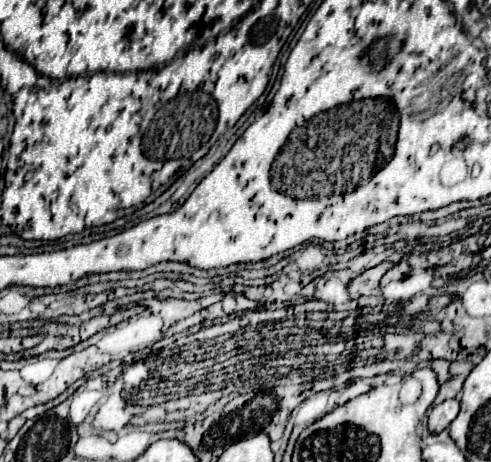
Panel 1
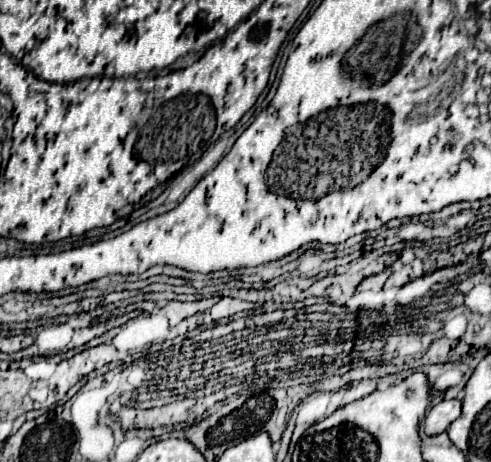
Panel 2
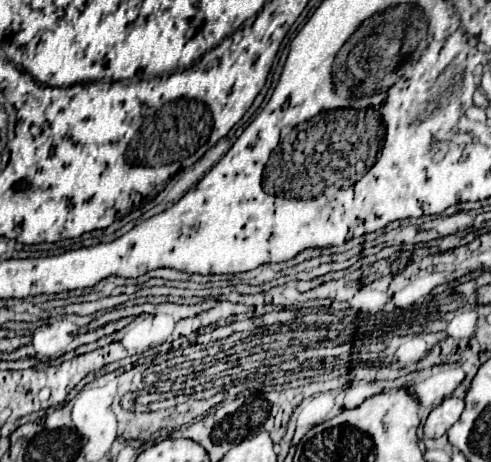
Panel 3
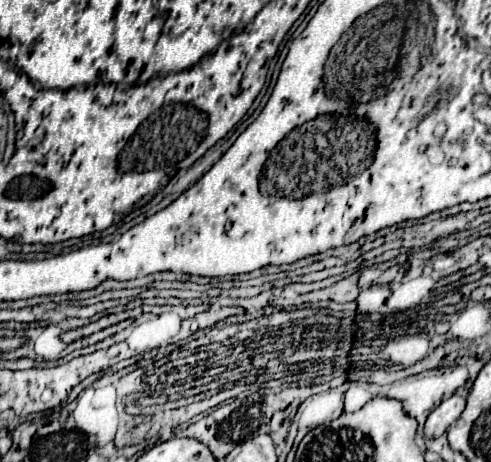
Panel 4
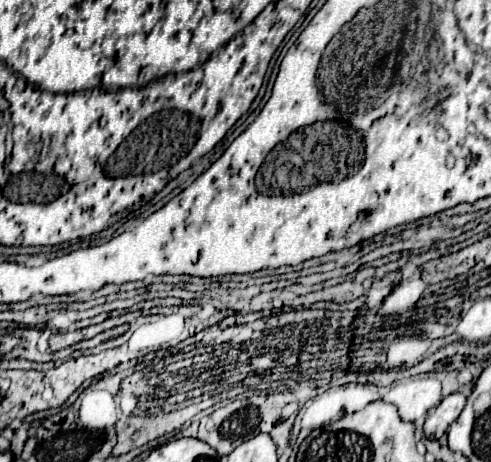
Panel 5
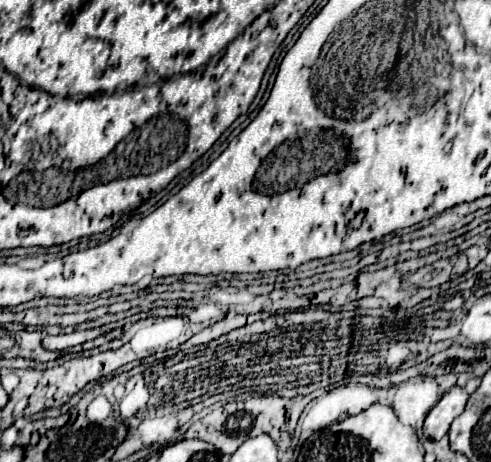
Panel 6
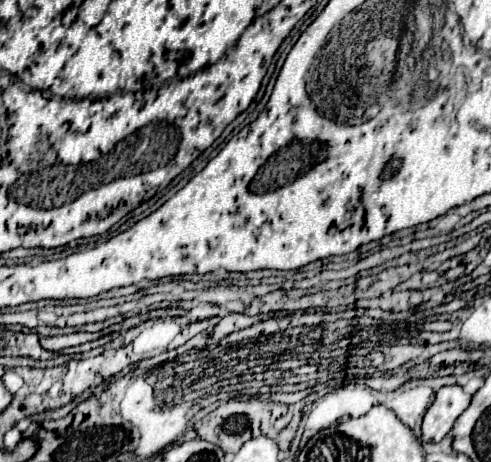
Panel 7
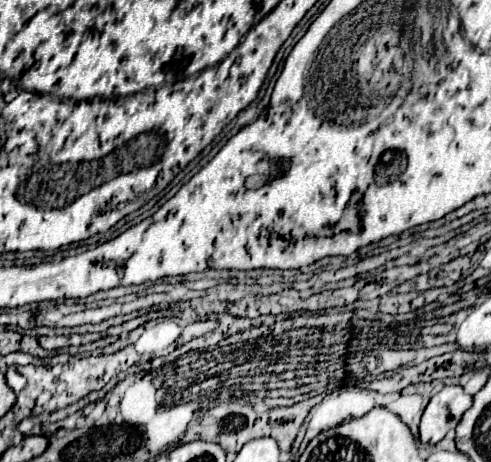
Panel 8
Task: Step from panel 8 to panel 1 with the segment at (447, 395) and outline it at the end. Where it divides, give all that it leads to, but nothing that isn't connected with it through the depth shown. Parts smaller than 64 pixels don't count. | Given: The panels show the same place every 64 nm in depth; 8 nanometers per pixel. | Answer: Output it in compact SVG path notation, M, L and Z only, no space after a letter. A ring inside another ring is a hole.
M444 400L442 404L434 406L428 414L428 432L430 434L440 434L458 416L458 410L460 410L458 400Z

